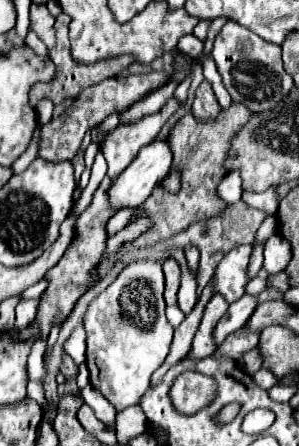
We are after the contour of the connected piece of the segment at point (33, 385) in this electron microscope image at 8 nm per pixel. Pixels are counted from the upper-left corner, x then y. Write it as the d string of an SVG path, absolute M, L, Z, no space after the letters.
M29 378L27 385L27 397L37 401L42 409L45 409L47 399L45 397L45 391L41 383Z

